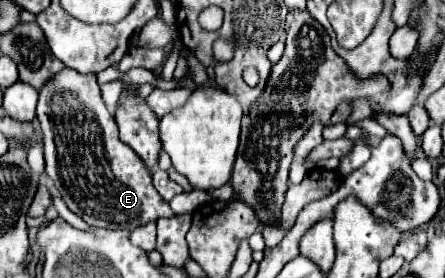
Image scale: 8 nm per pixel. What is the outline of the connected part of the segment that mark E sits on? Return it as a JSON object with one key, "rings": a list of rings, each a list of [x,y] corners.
{"rings":[[[63,68],[51,80],[47,80],[39,92],[41,96],[37,102],[37,120],[43,130],[47,176],[53,180],[71,212],[83,218],[89,226],[107,230],[135,230],[147,222],[175,216],[169,202],[165,202],[153,188],[151,174],[145,170],[145,162],[119,140],[117,122],[101,98],[95,74],[81,74],[73,68]]]}

